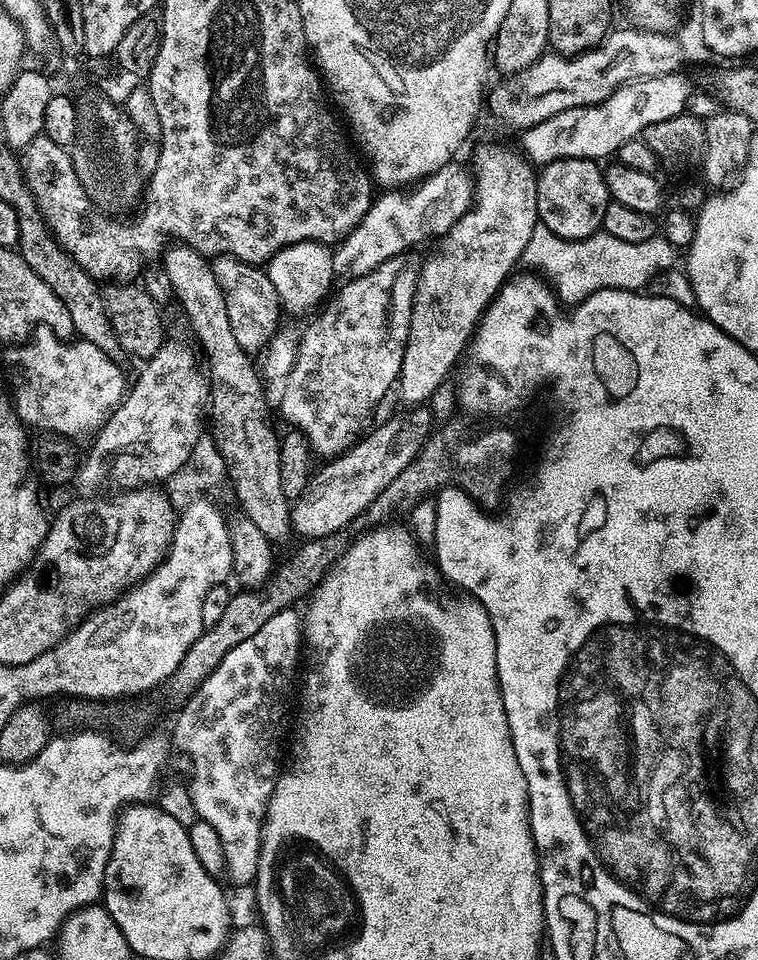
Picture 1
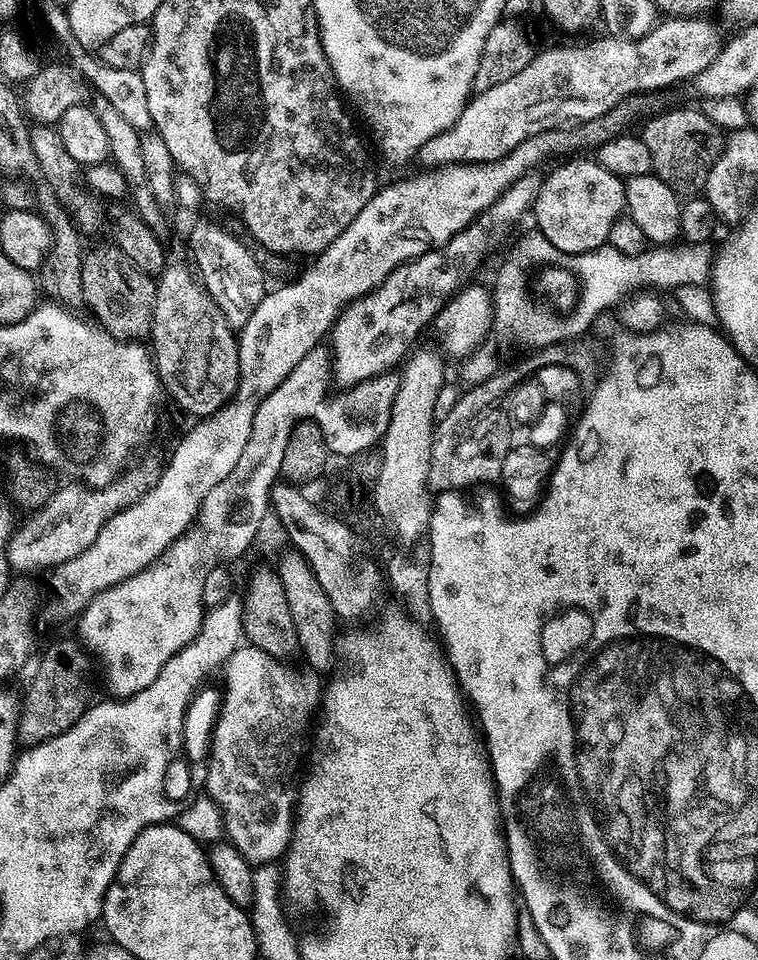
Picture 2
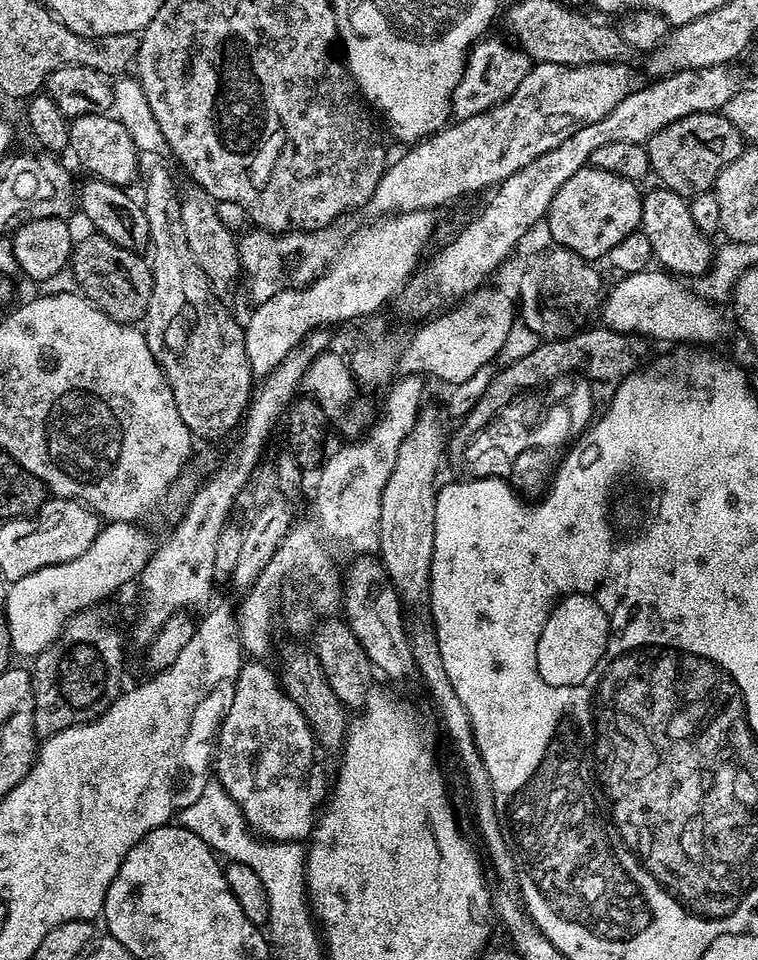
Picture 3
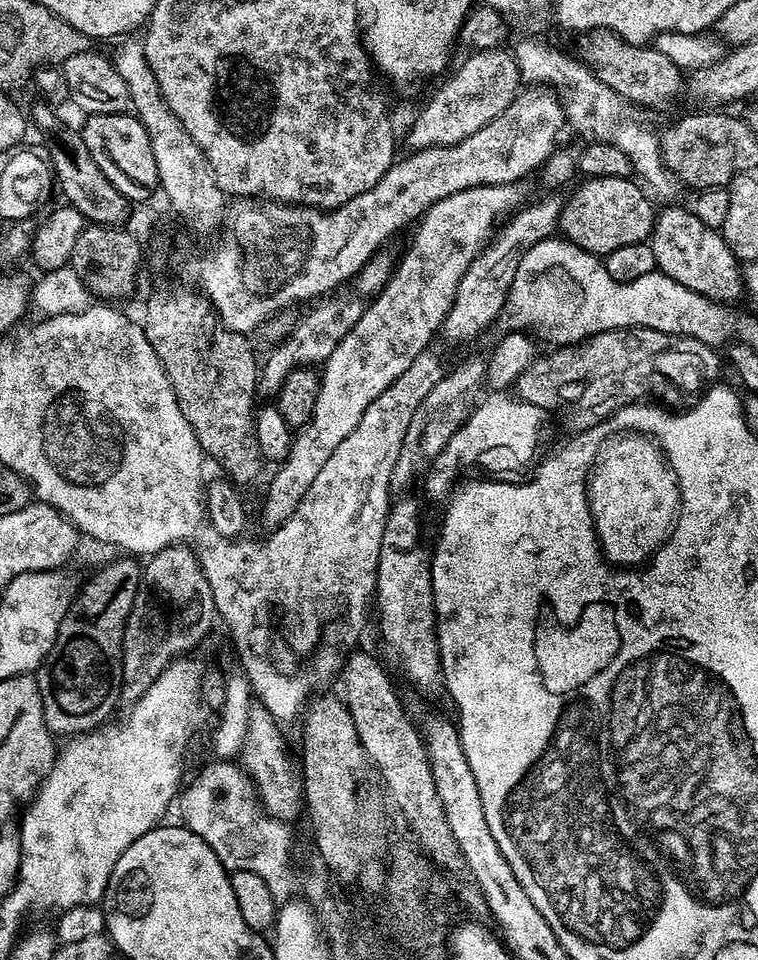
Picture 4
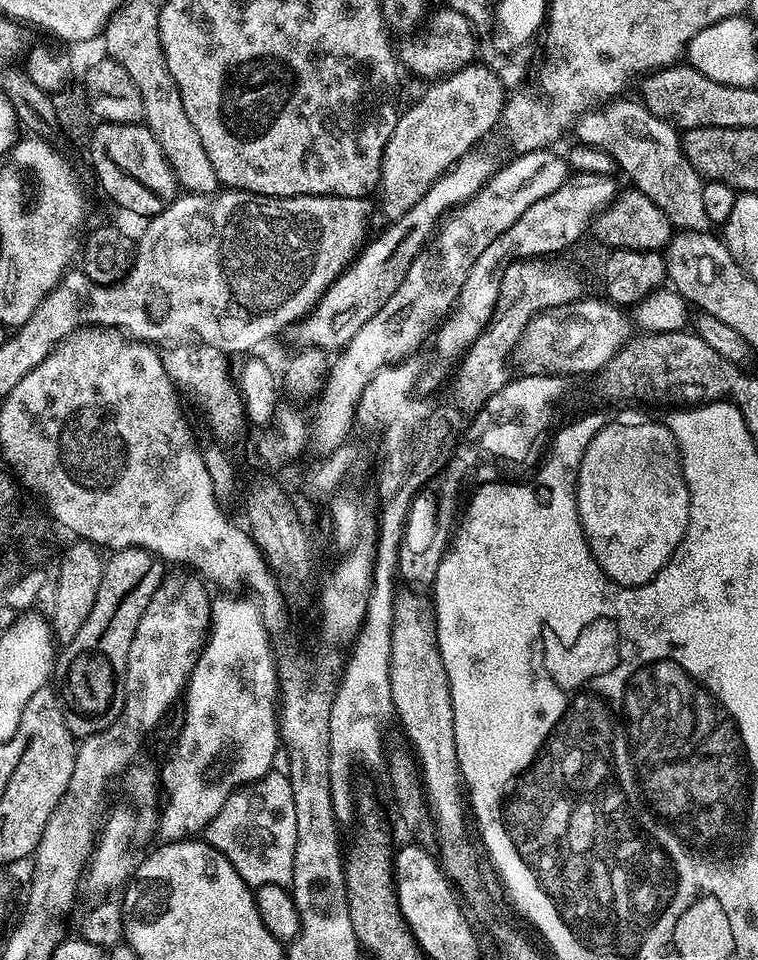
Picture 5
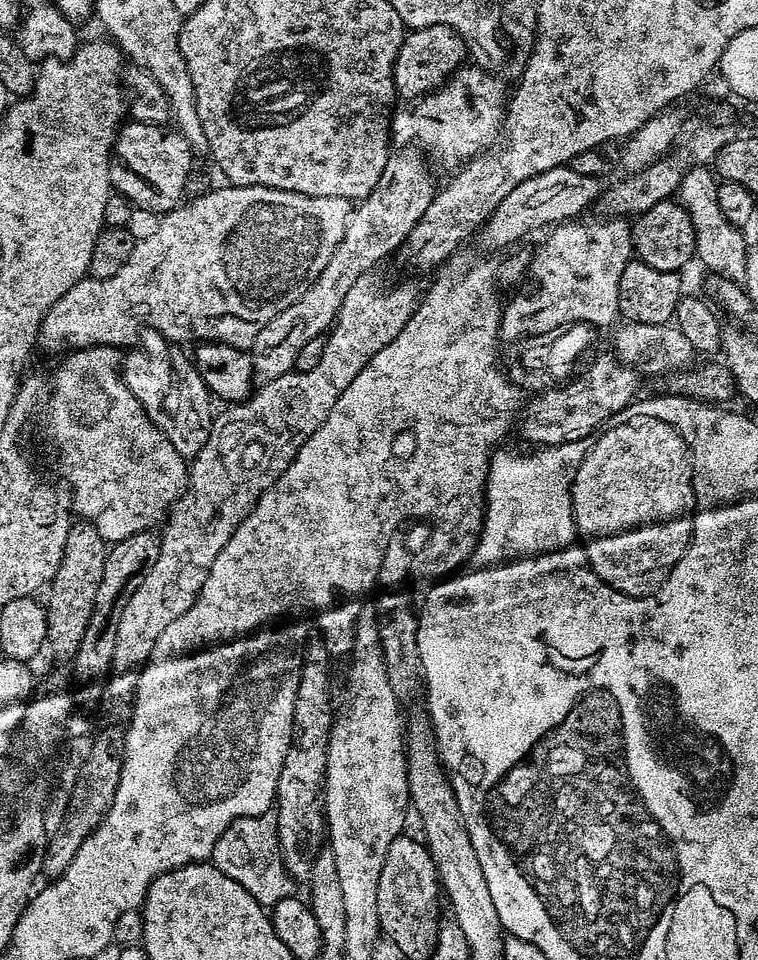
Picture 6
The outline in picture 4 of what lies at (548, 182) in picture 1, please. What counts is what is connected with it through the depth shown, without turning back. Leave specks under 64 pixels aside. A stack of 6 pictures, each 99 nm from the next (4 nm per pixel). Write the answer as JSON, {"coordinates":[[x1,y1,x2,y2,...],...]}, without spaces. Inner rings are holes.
{"coordinates":[[591,177,583,182,585,184,569,200,563,201,560,209,558,228,565,240,571,240,583,251,603,258,609,252,618,250,618,246,642,244,651,237,654,223,653,201,635,179]]}

